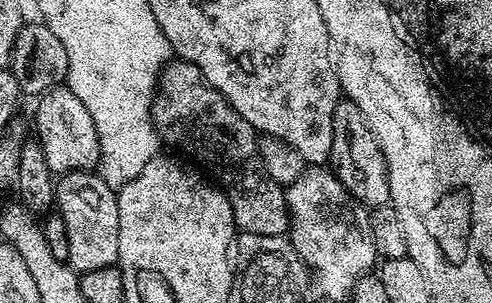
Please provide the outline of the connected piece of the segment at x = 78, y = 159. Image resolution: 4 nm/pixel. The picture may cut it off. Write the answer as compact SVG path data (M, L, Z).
M68 84L48 90L36 99L37 134L36 141L41 143L43 156L47 156L47 168L54 176L69 174L73 170L93 170L101 161L99 132L91 120L91 112Z

